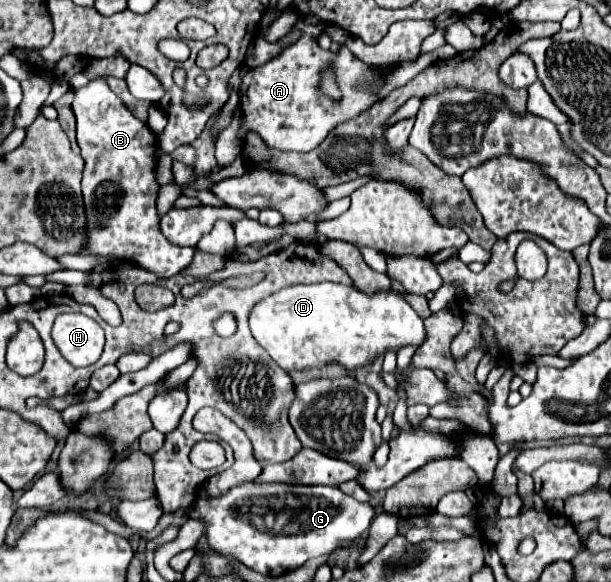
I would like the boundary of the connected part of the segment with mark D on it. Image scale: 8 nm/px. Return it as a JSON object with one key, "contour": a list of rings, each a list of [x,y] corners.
{"contour":[[[342,283],[288,285],[258,301],[248,315],[254,339],[282,369],[306,369],[326,363],[340,363],[344,369],[358,369],[376,355],[404,345],[422,345],[426,329],[400,291],[380,289],[372,295]]]}

